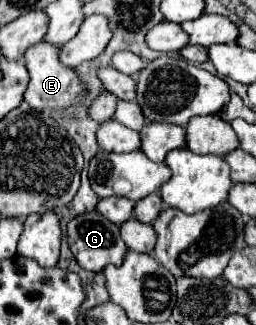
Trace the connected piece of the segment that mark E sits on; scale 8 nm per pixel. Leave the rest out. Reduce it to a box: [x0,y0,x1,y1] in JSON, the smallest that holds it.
[23,41,85,111]

